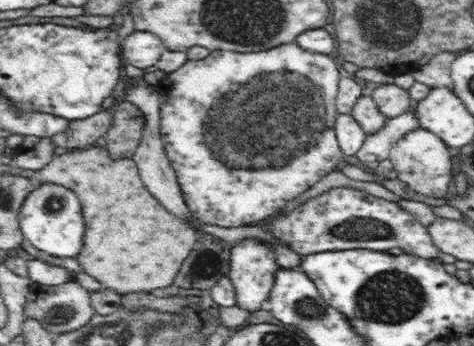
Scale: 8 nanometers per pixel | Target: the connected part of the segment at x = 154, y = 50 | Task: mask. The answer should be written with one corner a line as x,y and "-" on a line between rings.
135,30
130,36
126,36
121,54
132,66
149,70
155,68
155,64
166,50
167,48
155,34

